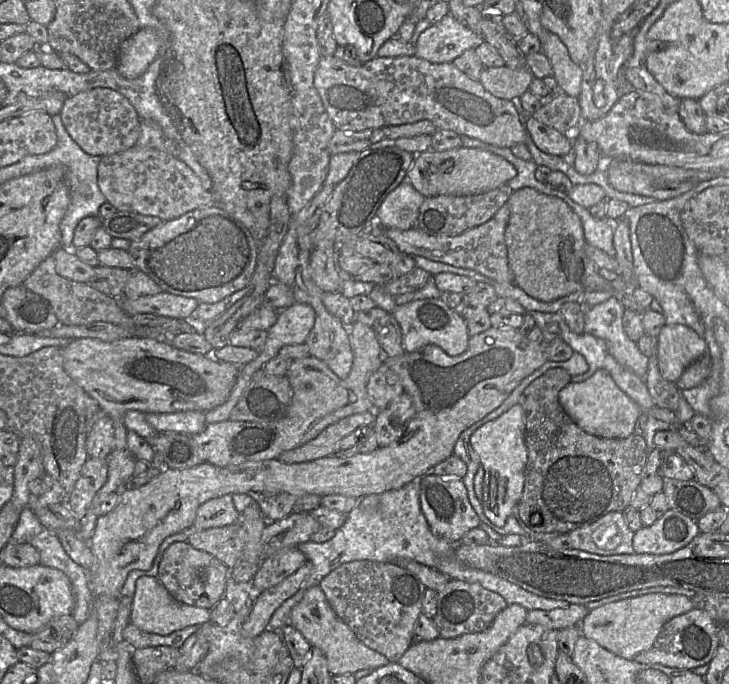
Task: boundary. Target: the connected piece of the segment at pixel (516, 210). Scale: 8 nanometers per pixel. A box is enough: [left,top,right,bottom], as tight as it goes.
[505,188,647,315]

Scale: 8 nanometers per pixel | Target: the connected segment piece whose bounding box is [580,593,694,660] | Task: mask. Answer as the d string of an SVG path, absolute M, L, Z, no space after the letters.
M651 593L627 598L591 610L580 623L580 634L619 657L634 660L637 654L652 647L666 622L693 608L691 599L684 595Z

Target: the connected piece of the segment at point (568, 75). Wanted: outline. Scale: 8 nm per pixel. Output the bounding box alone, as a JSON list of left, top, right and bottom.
[539,30,584,97]

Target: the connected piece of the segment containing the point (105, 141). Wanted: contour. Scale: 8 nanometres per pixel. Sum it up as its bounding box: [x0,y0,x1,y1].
[61,88,141,156]

